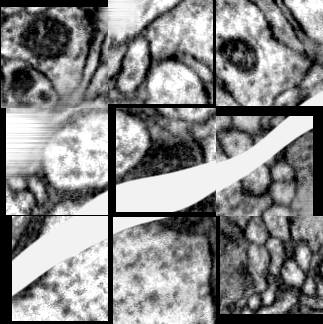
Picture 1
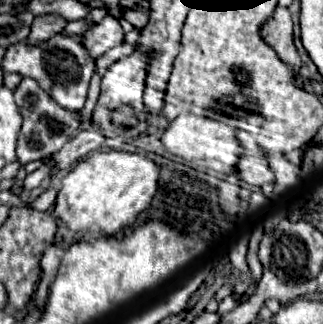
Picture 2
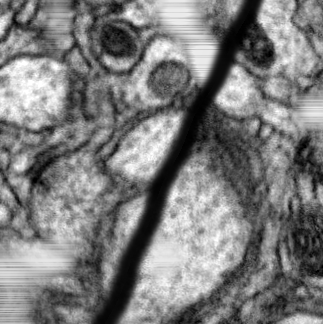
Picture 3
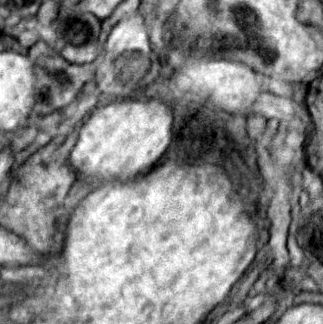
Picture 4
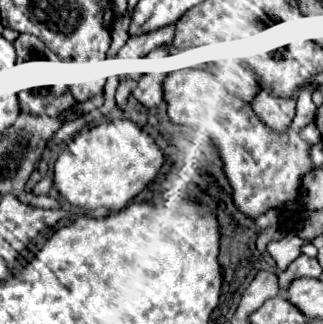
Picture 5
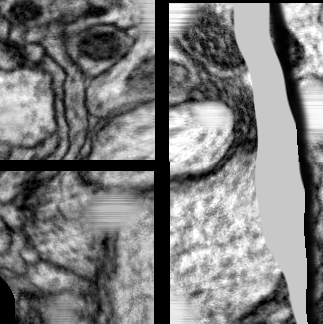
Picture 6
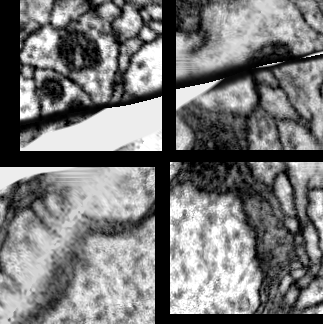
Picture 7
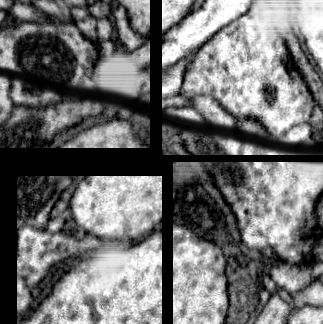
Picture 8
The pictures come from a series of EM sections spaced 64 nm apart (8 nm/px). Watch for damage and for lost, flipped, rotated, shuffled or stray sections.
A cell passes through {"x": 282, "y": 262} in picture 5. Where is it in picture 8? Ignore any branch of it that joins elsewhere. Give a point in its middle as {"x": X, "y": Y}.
{"x": 293, "y": 278}

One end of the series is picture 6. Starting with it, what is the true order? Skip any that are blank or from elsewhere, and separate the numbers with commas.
6, 3, 4, 2, 7, 1, 5, 8

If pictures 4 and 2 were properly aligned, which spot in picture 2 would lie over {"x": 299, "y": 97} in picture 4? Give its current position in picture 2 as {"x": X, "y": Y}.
{"x": 293, "y": 166}

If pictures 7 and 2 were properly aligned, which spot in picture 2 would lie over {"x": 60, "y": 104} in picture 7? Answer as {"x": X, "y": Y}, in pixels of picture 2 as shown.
{"x": 36, "y": 123}

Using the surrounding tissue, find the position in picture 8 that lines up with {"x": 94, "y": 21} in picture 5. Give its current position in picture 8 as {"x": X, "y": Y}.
{"x": 84, "y": 71}

